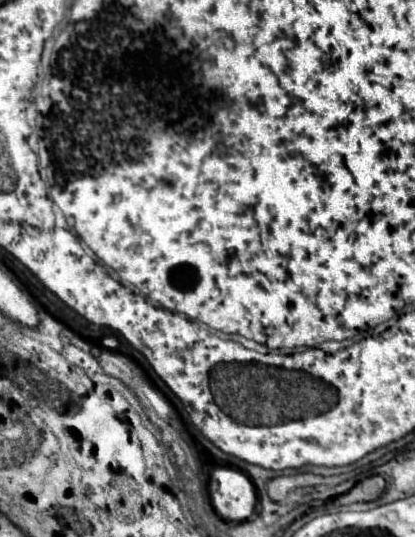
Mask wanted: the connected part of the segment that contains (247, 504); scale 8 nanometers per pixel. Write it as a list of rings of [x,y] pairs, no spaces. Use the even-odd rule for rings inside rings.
[[[216,467],[210,475],[210,501],[226,521],[246,521],[256,507],[256,489],[246,473],[232,467]]]

